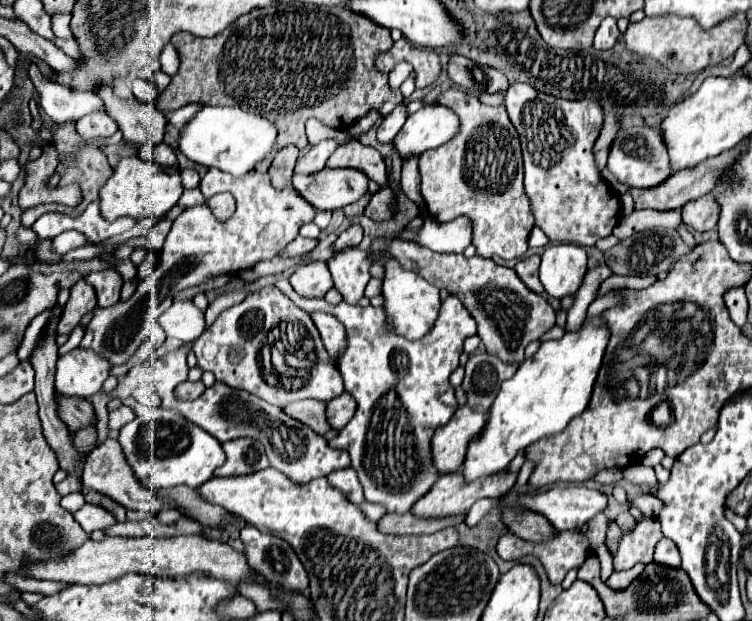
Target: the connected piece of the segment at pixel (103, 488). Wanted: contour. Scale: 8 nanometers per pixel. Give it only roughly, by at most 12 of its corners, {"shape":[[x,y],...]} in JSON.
{"shape":[[105,440],[85,462],[83,486],[141,512],[175,508],[145,490]]}

